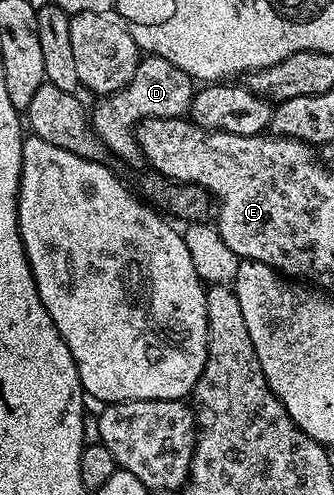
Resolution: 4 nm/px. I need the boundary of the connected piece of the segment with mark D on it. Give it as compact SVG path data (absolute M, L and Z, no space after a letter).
M145 56L138 61L135 76L122 90L104 95L97 107L92 107L91 121L93 131L101 138L106 151L123 161L137 158L137 126L145 118L180 118L188 115L189 105L195 93L194 79L175 68L171 60L156 56Z

